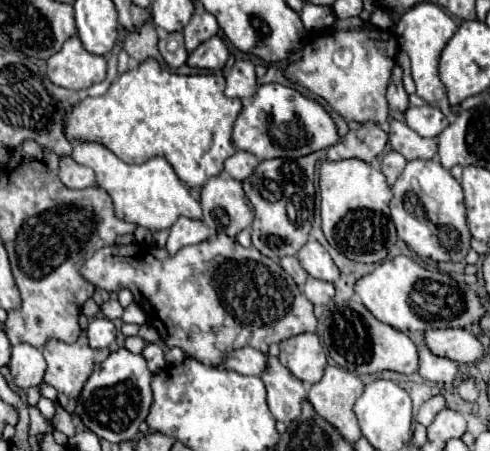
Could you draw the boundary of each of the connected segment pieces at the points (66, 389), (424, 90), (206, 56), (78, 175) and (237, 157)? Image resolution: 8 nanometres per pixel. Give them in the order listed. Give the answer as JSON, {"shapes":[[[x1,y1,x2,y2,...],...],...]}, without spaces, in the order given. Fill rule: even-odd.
{"shapes":[[[81,332,79,340,73,344,65,344,59,340,49,340,43,346,43,356,47,360,47,372,45,372,45,384,53,386,59,392,59,404,73,416,73,424,79,430,87,430,83,426,83,422,79,422,79,416,75,414,75,402,79,400,79,394,87,382,87,378,91,376,91,370,109,354,109,350,91,350,91,346,87,344,87,336,85,332]],[[421,2,421,4,415,4,411,10,407,10,399,24,397,24,397,36,399,36,399,46,401,50,407,52,409,60,411,60,411,76,413,76,413,82,417,86,417,96,423,98,427,104,431,106,437,106,441,108,441,112,445,116,451,116,449,112,449,102,447,102,447,92,445,92,445,86,443,82,439,80,439,56,441,56,441,50,445,48,445,44,451,40,451,36,455,34,457,30,457,24,453,22,453,18,437,4,431,4,431,2],[441,90,443,90,443,102,437,102,441,100]],[[219,36,209,38,197,50,189,54,187,64,193,68,207,68,207,70,221,70,229,58,229,50]],[[63,156,59,160,59,178,67,188,75,188,75,190,83,190,95,184,93,170,77,164,71,156]],[[237,150,231,158,225,160,225,172,235,180,245,180,255,172,257,164,259,164,259,160,253,154]]]}

